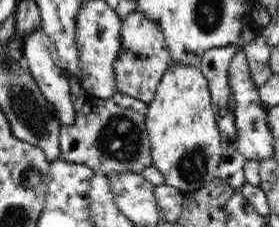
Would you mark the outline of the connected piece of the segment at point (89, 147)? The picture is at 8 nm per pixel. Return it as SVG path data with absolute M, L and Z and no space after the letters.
M122 93L112 95L110 99L98 99L88 96L84 106L74 117L73 125L62 123L60 129L60 159L68 163L79 163L90 167L95 172L112 175L116 173L132 172L141 174L144 169L153 165L151 156L150 139L145 125L148 112L146 102Z

